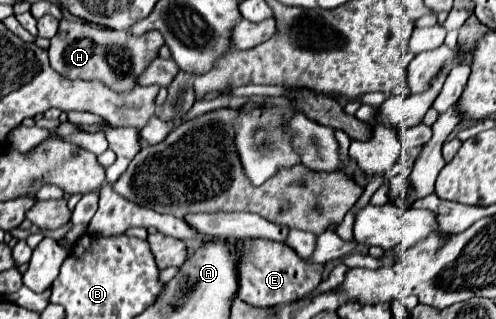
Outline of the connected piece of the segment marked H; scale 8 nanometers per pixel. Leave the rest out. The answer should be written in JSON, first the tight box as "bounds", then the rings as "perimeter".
{"bounds":[50,20,164,92],"perimeter":[[[60,20],[60,30],[50,42],[50,66],[64,78],[100,80],[116,92],[126,92],[136,86],[136,78],[144,72],[150,60],[158,56],[158,48],[164,44],[164,38],[156,30],[134,36],[130,32],[116,32],[90,24],[70,24],[68,20]]]}

